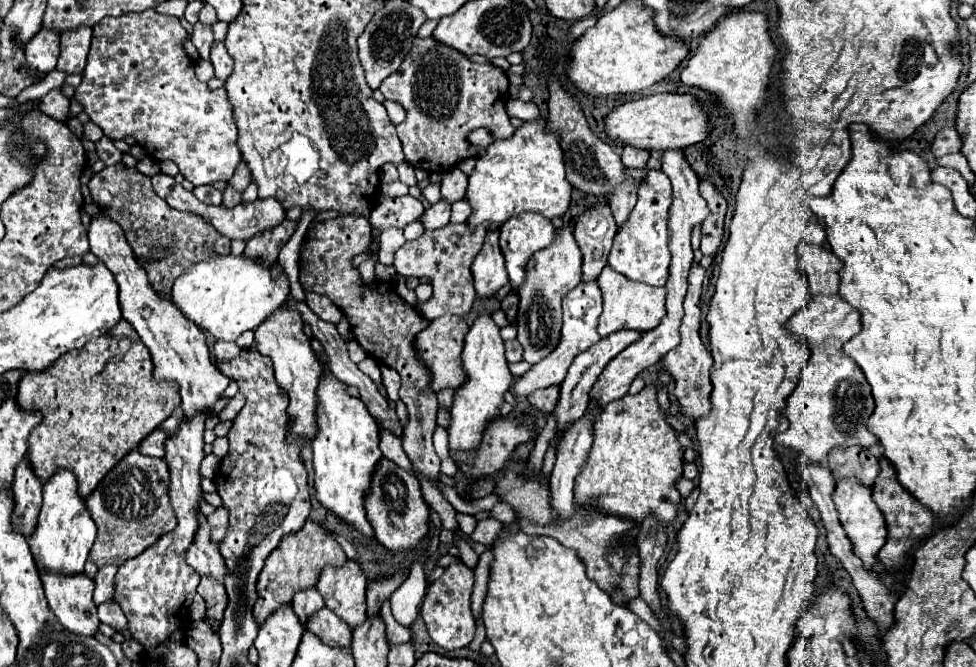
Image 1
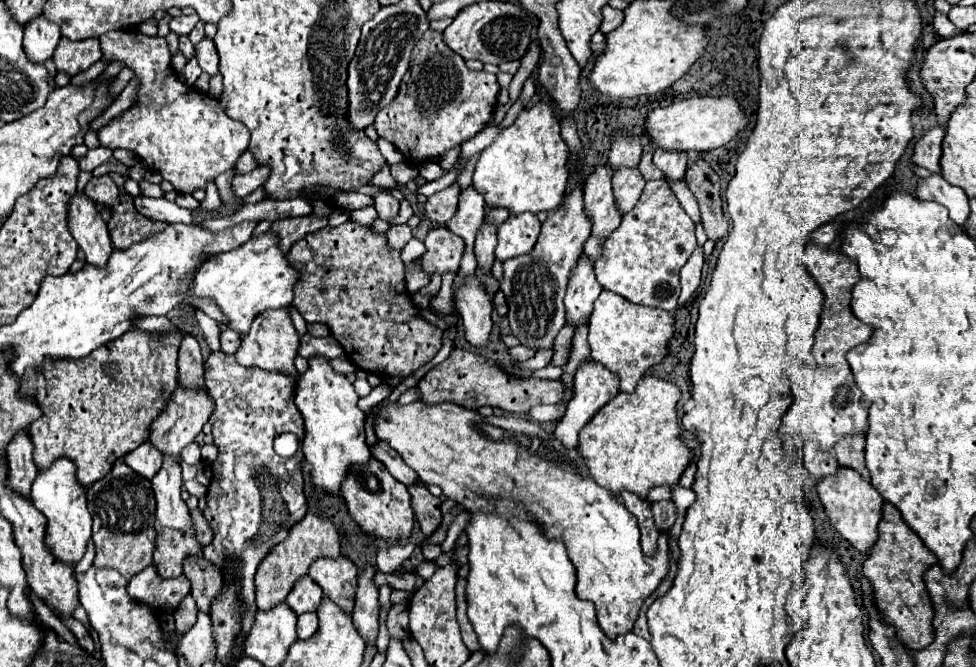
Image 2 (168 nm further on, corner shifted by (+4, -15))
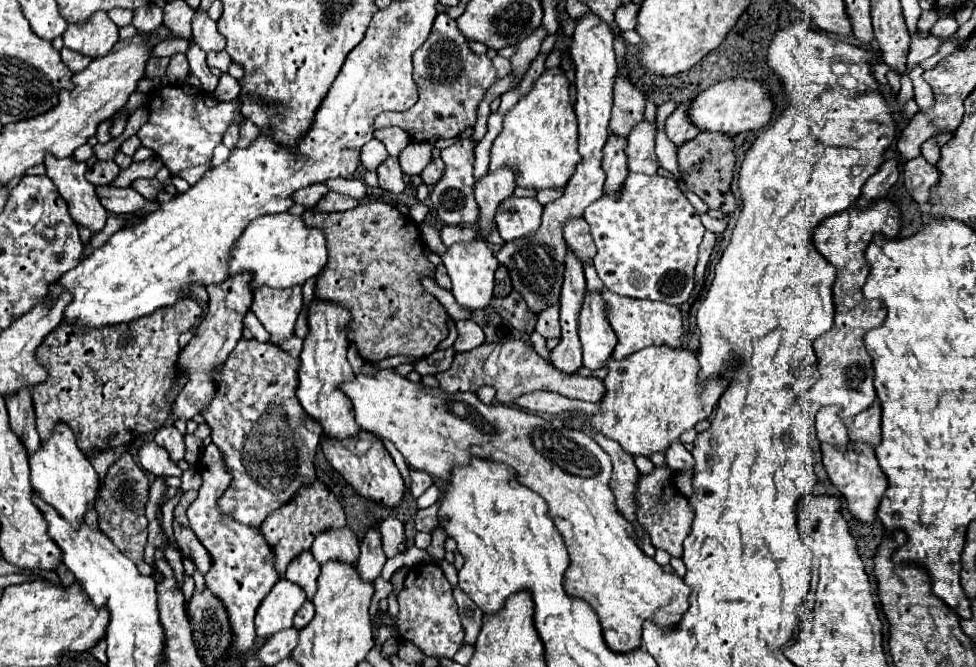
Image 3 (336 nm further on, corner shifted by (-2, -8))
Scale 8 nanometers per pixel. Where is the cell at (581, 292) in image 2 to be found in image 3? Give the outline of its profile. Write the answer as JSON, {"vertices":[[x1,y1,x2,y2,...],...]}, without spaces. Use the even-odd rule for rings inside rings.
{"vertices":[[578,217,574,221,566,221,564,237,580,261,592,261,594,259,596,247,594,247,592,235,590,235,590,227,586,225,586,221,582,217]]}

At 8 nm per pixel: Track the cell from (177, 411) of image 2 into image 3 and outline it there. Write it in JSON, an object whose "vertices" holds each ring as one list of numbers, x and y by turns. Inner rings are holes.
{"vertices":[[226,277,222,285,210,285,206,287,210,297,210,309,208,315,200,321,196,327,196,335,192,337,190,345,182,349,178,367,188,375,186,385,178,393,174,405,172,405,172,417,174,419,186,419,190,421,194,415,202,413,210,399,214,397,214,379,212,373,216,365,222,365,226,361,228,353,234,349,234,345,242,337,242,321,252,305,252,293,250,293,250,277]]}

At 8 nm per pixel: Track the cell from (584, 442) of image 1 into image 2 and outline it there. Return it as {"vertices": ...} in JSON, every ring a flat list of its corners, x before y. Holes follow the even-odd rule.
{"vertices":[[594,360,582,364,576,372,574,378,574,396,572,400,566,404,566,414,562,416,562,420,558,422,554,436,556,440,560,440,564,444,564,448,572,450,578,448,578,440,580,440,580,430,592,420,592,416,596,416,596,412,608,404,614,396,618,394,618,378,616,374,612,374,608,368,604,368,602,364,596,364]]}

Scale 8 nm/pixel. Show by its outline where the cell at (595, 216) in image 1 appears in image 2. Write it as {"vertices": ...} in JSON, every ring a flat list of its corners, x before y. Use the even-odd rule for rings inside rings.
{"vertices":[[596,166,584,186,584,210,592,222,592,232,584,244,584,254,592,264,598,260,604,240,620,226,620,212,614,204,610,178,610,166]]}

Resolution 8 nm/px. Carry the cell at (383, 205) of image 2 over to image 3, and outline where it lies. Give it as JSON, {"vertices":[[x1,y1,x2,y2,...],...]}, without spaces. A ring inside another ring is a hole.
{"vertices":[[388,157,384,163,380,163,376,173,378,173,378,183,380,183,382,191,386,191,390,195,400,195,406,189,406,183,402,179,404,173,402,173,396,157]]}

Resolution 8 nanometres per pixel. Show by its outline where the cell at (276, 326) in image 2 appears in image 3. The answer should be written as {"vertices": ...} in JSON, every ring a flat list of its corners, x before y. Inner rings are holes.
{"vertices":[[294,285,294,289,254,289,252,313,272,335,272,345,280,345,294,335,294,323,300,311,302,285]]}

